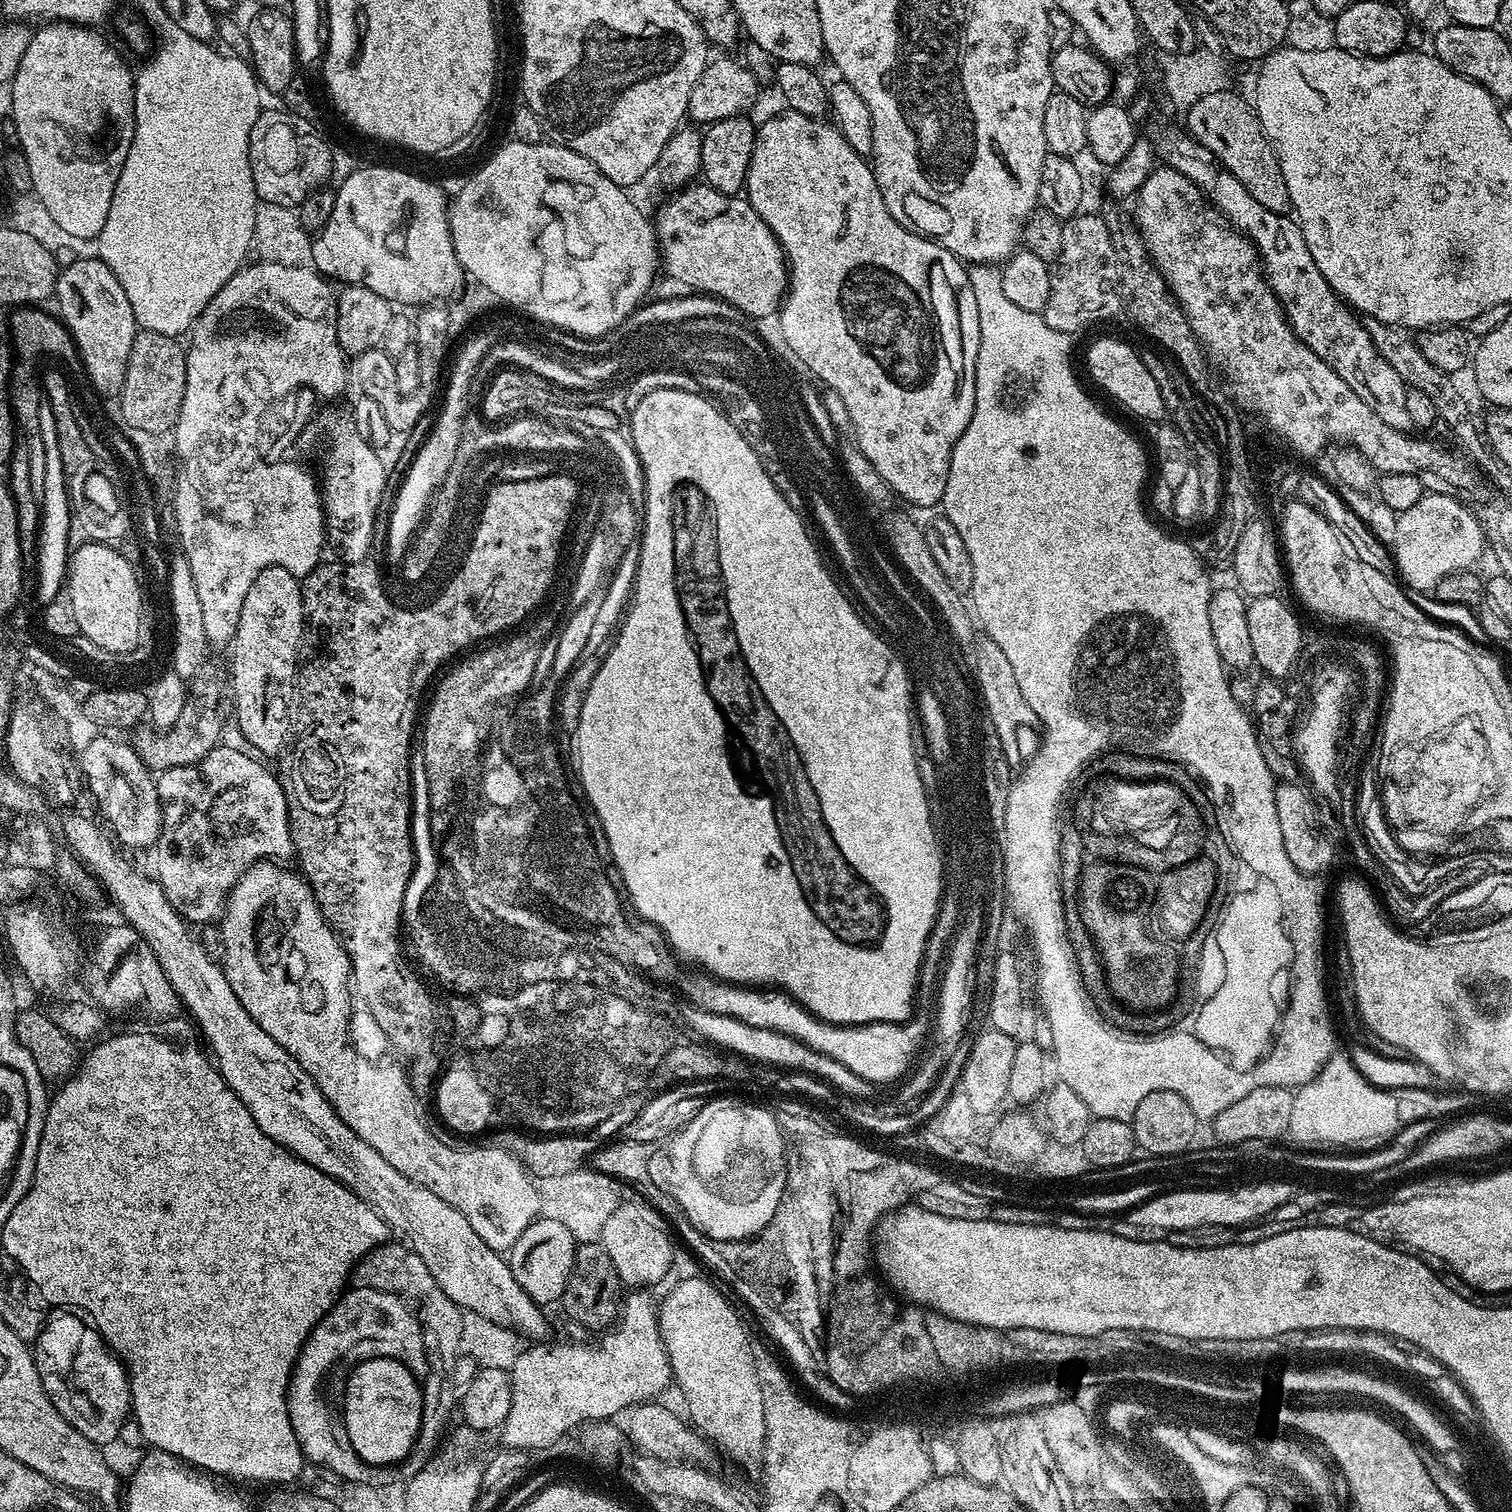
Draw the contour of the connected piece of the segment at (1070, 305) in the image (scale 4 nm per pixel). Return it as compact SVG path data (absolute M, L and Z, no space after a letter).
M1077 214L1062 223L1062 250L1050 268L1050 298L1043 310L1046 326L1059 332L1076 334L1087 324L1108 320L1122 308L1117 260L1100 214Z

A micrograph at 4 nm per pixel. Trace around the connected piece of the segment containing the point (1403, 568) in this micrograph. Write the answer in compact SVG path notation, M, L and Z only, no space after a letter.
M1429 492L1415 506L1410 506L1410 510L1397 515L1397 534L1390 551L1396 562L1399 579L1413 593L1431 593L1438 582L1442 582L1442 578L1452 576L1455 572L1475 569L1484 552L1486 556L1484 531L1477 513L1468 508L1471 507L1454 496Z

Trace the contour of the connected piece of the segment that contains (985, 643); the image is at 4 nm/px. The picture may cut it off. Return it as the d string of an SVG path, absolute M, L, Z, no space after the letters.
M984 638L975 645L976 651L976 676L974 684L978 689L979 699L984 701L984 711L988 713L990 722L994 722L994 730L998 730L997 742L1000 752L1012 764L1024 766L1042 743L1042 725L1037 718L1030 702L1022 695L1018 687L1018 678L1010 667L1006 654L1002 654L1002 646L998 642Z

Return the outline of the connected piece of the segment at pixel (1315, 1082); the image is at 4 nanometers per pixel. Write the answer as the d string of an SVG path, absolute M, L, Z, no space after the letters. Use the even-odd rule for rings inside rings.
M1337 1050L1324 1063L1322 1070L1312 1080L1300 1085L1294 1092L1294 1106L1290 1110L1290 1126L1287 1135L1293 1136L1300 1144L1333 1144L1333 1149L1346 1150L1350 1144L1364 1142L1372 1138L1376 1142L1387 1142L1401 1131L1402 1123L1398 1118L1397 1103L1391 1091L1375 1088L1354 1066L1351 1055Z

